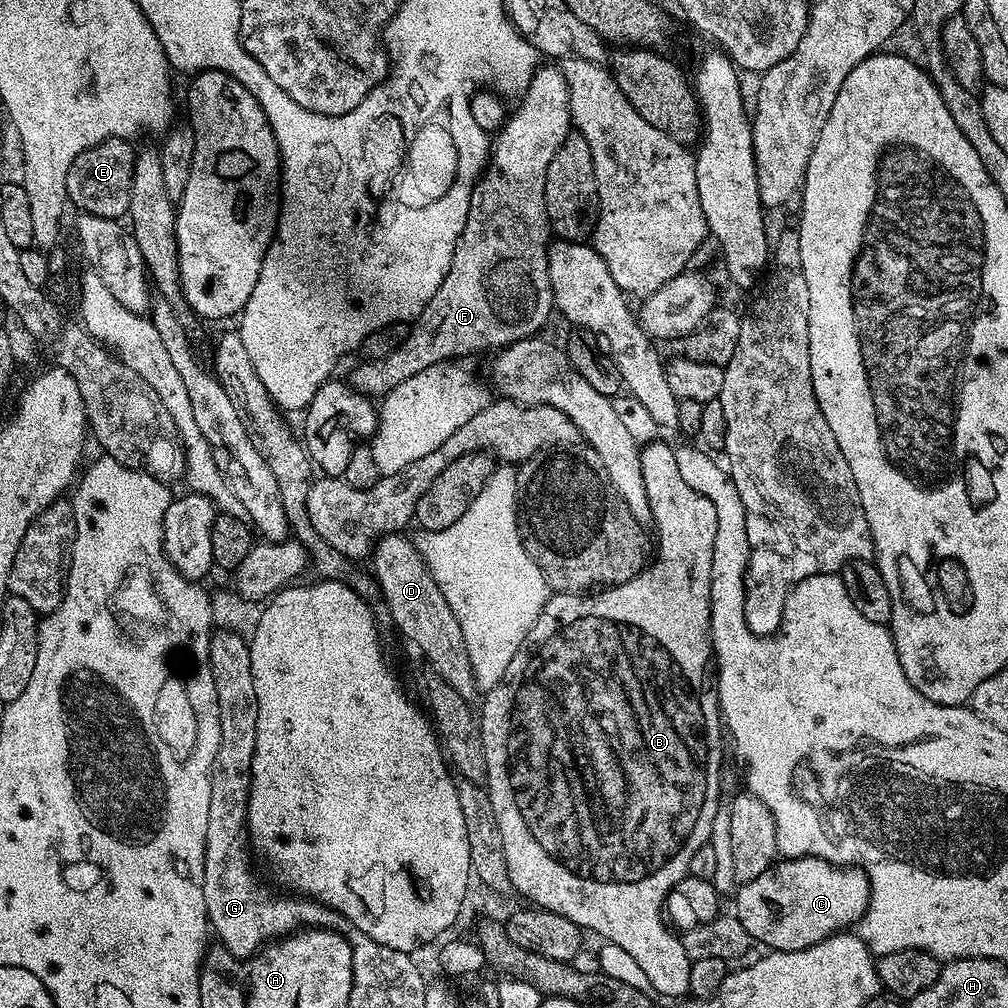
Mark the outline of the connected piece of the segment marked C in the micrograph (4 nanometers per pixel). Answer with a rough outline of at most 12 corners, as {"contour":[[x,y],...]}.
{"contour":[[780,858],[736,888],[749,941],[806,950],[864,917],[861,868]]}

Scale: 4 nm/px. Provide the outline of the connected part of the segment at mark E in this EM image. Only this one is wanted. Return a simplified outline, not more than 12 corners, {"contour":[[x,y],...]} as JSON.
{"contour":[[111,136],[66,174],[80,212],[111,220],[130,202],[136,155]]}

